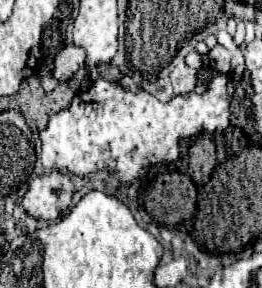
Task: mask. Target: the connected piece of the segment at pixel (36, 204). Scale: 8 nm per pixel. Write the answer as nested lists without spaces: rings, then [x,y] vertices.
[[[54,170],[30,182],[28,192],[24,194],[22,200],[22,208],[34,218],[56,220],[68,210],[72,194],[74,194],[72,180],[66,174]]]

